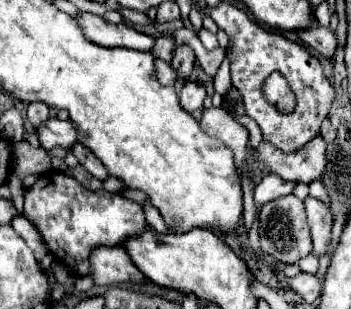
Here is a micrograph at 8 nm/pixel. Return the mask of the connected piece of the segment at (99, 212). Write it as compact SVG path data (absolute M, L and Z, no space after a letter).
M61 171L39 177L39 181L25 191L25 215L37 223L49 251L79 277L89 275L89 255L95 247L123 245L129 237L141 235L147 225L139 203L125 199L121 193L117 193L115 203L115 195L89 191Z

